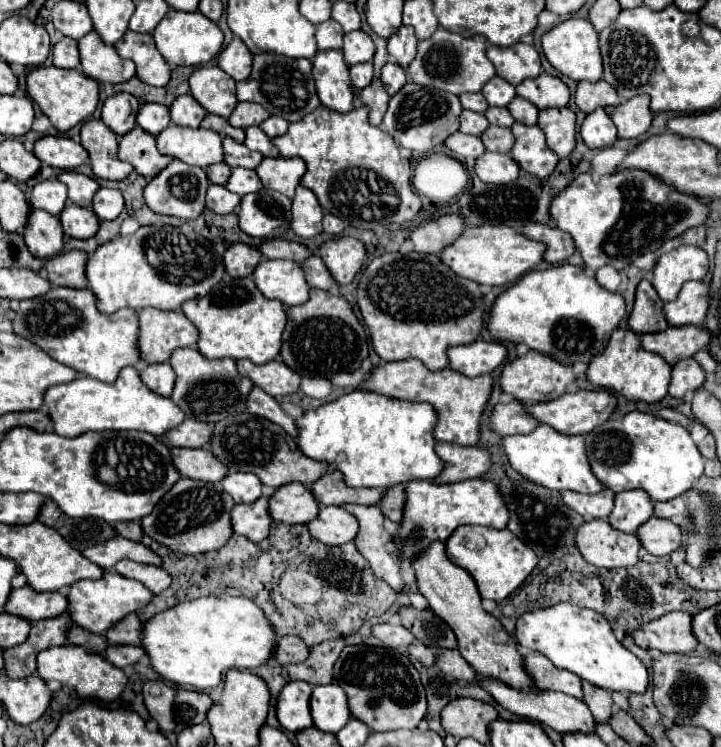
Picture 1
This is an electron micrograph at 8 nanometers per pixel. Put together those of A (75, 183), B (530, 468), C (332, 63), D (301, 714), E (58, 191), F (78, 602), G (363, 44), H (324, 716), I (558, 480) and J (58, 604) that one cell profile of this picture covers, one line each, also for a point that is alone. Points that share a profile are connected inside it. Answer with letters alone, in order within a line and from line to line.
A
B I
C
D
E
F
G
H
J

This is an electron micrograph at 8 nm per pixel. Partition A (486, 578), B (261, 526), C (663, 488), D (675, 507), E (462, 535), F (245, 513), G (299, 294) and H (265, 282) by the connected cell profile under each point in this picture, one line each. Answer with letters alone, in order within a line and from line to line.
A E
B F
C
D
G H

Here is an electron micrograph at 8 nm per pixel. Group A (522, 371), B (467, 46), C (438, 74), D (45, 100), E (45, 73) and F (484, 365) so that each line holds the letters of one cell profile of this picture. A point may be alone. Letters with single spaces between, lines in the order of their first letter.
A
B C
D E
F

